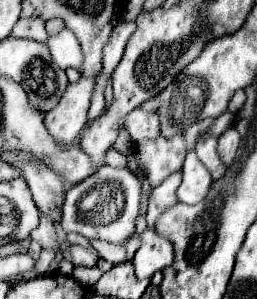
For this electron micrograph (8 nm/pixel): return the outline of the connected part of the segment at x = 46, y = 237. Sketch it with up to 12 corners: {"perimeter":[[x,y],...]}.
{"perimeter":[[45,214],[31,232],[45,250],[59,250],[55,224]]}

